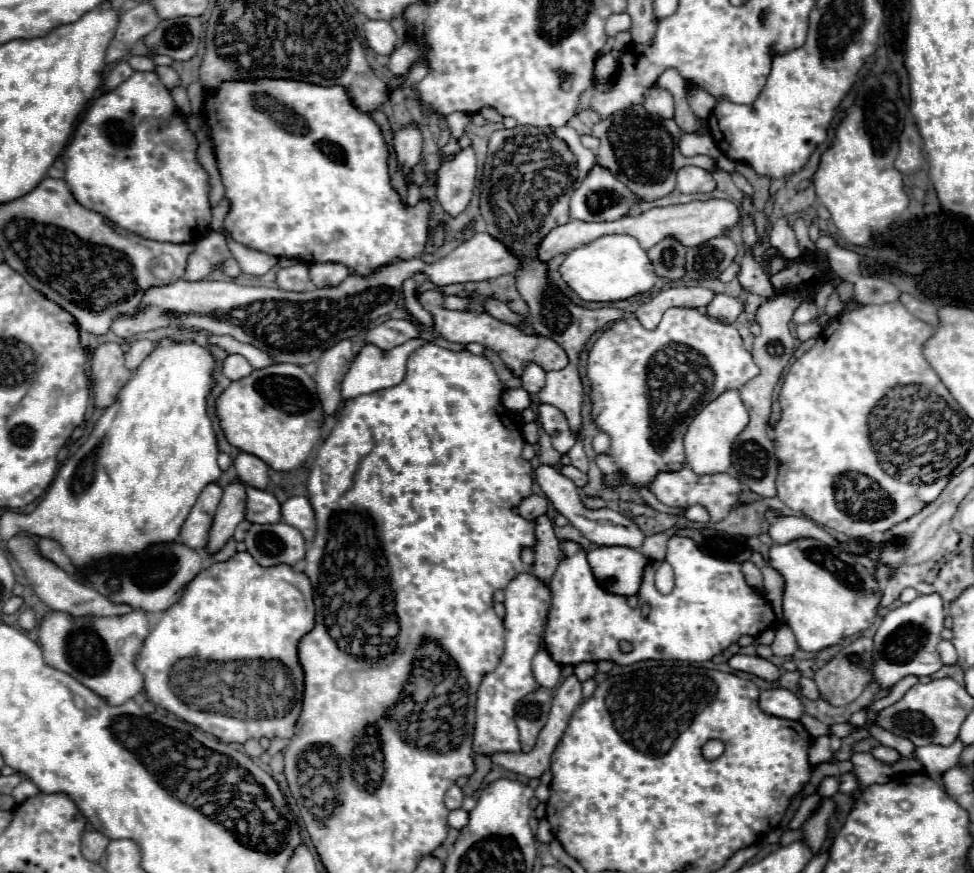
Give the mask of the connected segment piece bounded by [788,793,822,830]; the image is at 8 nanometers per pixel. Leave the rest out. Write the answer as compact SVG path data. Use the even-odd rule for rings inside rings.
M814 793L801 802L801 805L795 814L794 818L789 824L789 829L798 830L806 822L806 820L811 816L813 812L813 805L817 805L817 808L821 805L822 797L818 793Z

